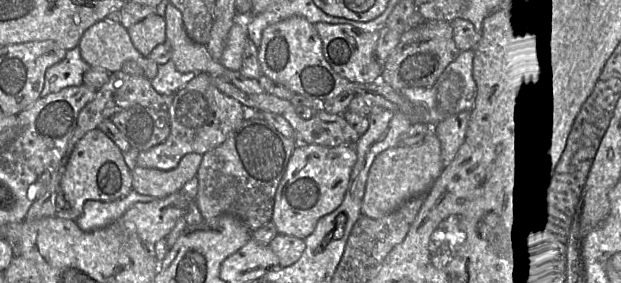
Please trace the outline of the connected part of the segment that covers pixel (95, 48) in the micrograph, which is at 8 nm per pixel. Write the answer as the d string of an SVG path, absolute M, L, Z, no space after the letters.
M105 19L95 23L84 32L77 47L90 67L104 69L110 74L120 71L129 60L137 62L150 81L158 72L158 65L136 50L121 23Z

